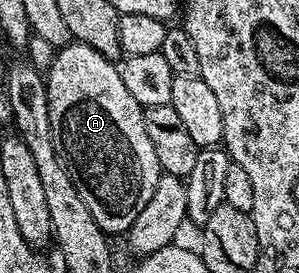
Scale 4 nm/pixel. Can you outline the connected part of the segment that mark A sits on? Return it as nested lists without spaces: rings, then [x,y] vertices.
[[[79,42],[65,44],[57,51],[54,62],[48,67],[46,83],[50,102],[50,130],[54,134],[57,158],[62,166],[66,166],[70,182],[74,182],[78,195],[82,202],[86,202],[90,214],[94,214],[94,222],[98,222],[100,229],[105,234],[127,233],[134,218],[138,218],[146,202],[153,197],[162,175],[158,154],[154,154],[154,146],[146,135],[144,109],[134,102],[130,90],[126,90],[119,67],[98,54],[98,50]]]

